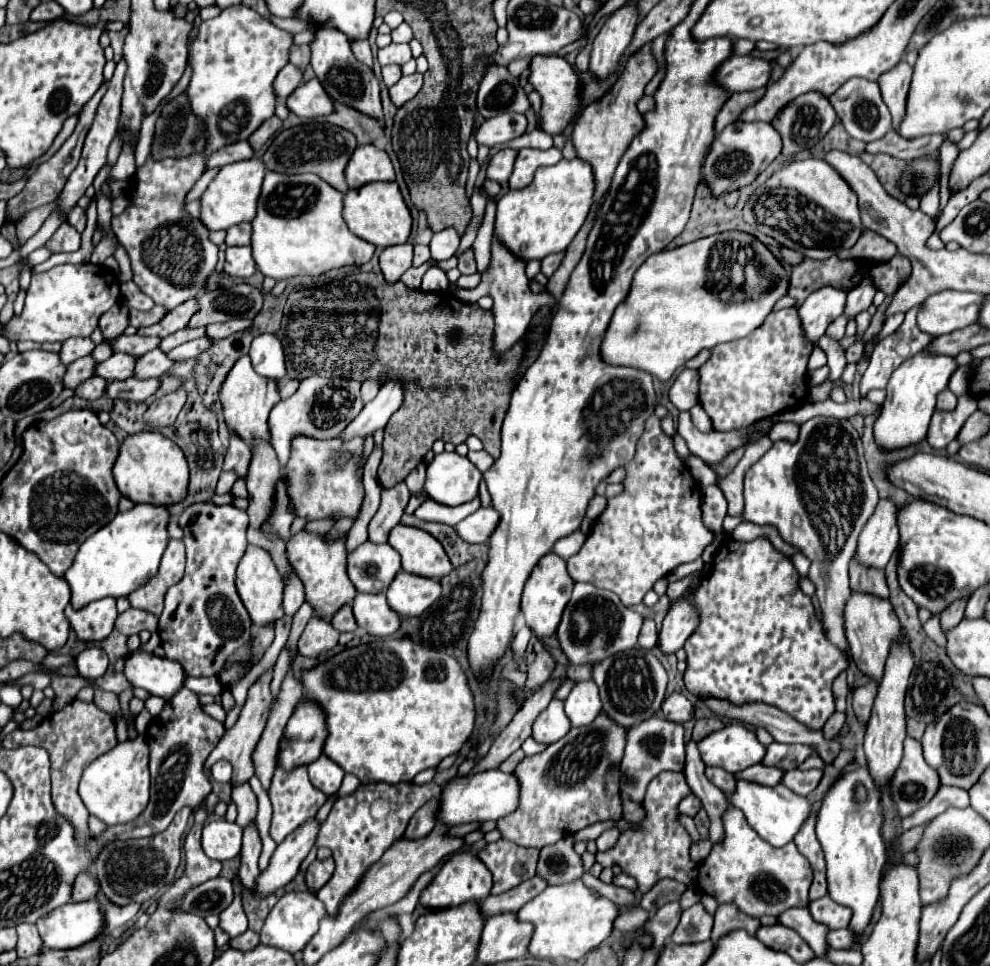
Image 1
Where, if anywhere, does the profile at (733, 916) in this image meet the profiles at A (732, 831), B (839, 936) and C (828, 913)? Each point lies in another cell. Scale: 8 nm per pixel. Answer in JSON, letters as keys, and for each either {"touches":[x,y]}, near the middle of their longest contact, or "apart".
{"A":{"touches":[739,909]},"B":"apart","C":"apart"}

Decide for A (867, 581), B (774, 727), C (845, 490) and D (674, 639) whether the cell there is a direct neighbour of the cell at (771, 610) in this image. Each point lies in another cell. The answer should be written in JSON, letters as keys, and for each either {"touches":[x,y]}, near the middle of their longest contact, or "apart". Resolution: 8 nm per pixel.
{"A":"apart","B":{"touches":[763,702]},"C":{"touches":[830,639]},"D":{"touches":[697,617]}}

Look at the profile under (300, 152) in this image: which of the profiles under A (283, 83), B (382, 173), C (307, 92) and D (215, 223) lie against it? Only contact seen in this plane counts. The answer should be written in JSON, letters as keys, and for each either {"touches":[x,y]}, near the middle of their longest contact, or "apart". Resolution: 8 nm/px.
{"A":"apart","B":{"touches":[346,167]},"C":{"touches":[310,118]},"D":{"touches":[263,163]}}

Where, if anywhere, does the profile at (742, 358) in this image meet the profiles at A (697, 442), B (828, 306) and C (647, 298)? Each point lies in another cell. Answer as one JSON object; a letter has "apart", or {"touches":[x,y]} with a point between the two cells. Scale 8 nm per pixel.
{"A":{"touches":[734,429]},"B":{"touches":[802,328]},"C":{"touches":[743,336]}}

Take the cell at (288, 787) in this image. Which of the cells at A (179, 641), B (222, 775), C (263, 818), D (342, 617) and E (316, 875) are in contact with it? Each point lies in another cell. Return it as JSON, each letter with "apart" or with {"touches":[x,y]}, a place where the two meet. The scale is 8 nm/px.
{"A":"apart","B":"apart","C":{"touches":[271,807]},"D":"apart","E":"apart"}

